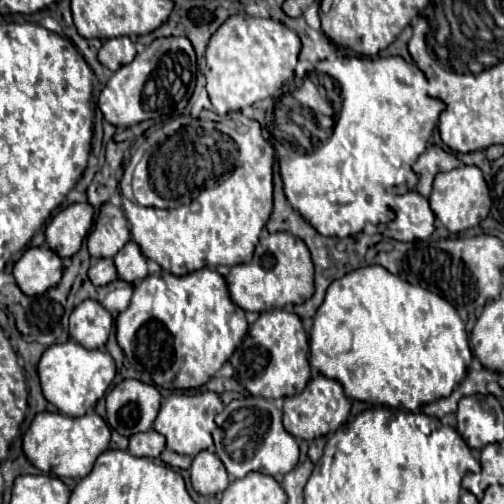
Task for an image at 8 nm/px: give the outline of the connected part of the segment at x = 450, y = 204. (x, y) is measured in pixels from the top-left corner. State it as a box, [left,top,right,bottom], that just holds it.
[429,165,491,233]

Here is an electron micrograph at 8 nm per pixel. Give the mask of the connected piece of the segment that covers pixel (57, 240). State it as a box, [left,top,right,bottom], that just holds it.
[45,203,93,259]

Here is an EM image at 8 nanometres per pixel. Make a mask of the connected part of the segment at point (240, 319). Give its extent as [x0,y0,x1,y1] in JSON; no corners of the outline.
[115,267,247,389]

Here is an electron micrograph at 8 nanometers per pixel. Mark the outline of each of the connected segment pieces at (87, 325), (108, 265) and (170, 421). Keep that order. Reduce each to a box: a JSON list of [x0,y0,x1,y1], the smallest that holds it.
[[68,299,111,349],[89,259,117,285],[153,391,223,457]]

